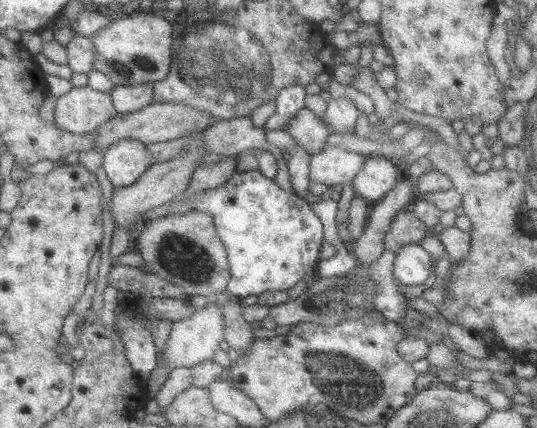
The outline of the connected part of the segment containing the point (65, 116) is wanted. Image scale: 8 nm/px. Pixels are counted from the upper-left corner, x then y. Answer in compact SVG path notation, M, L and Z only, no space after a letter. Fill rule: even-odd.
M92 87L72 88L58 97L54 122L76 135L86 135L119 114L111 92L100 92Z

